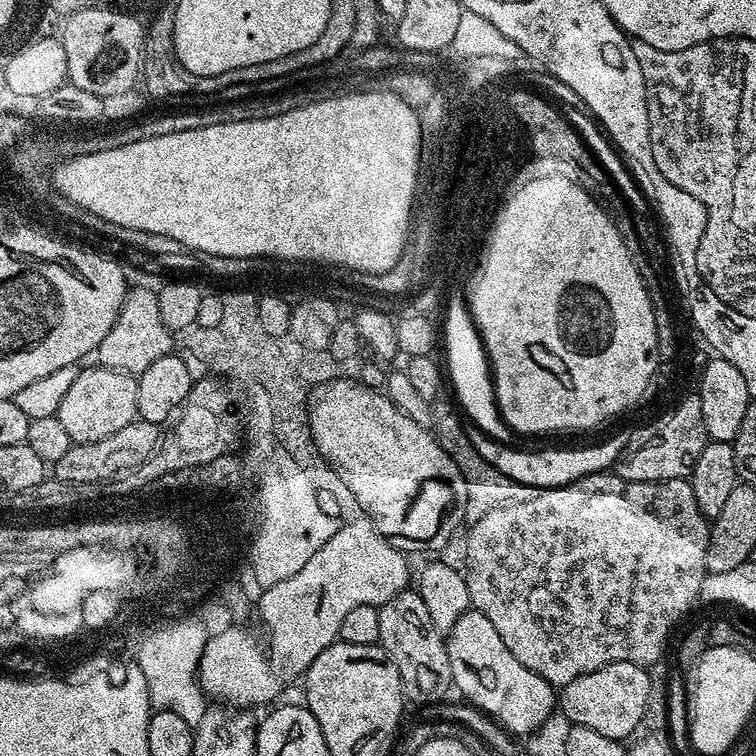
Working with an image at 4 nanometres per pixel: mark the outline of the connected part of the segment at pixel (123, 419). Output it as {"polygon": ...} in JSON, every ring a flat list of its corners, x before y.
{"polygon":[[99,366,91,367,80,368,78,378,74,378,74,384,62,398,60,409,55,414,63,429,66,430,66,434,70,434,73,444,98,442,102,438,110,438,114,430,122,430,122,426,131,424,138,416,136,411,137,377,106,370]]}

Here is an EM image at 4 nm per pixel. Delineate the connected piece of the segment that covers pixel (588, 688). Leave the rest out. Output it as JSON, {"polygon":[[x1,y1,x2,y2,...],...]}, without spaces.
{"polygon":[[614,662,563,685,558,692,558,708,571,725,586,726,597,734,606,734,606,738,624,742,635,728,641,727,650,686,647,667]]}

